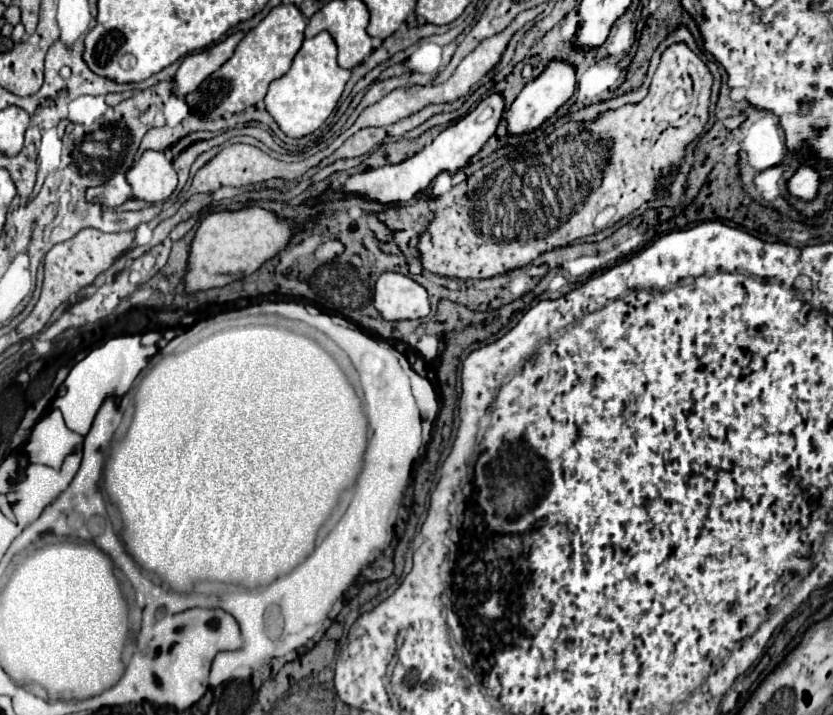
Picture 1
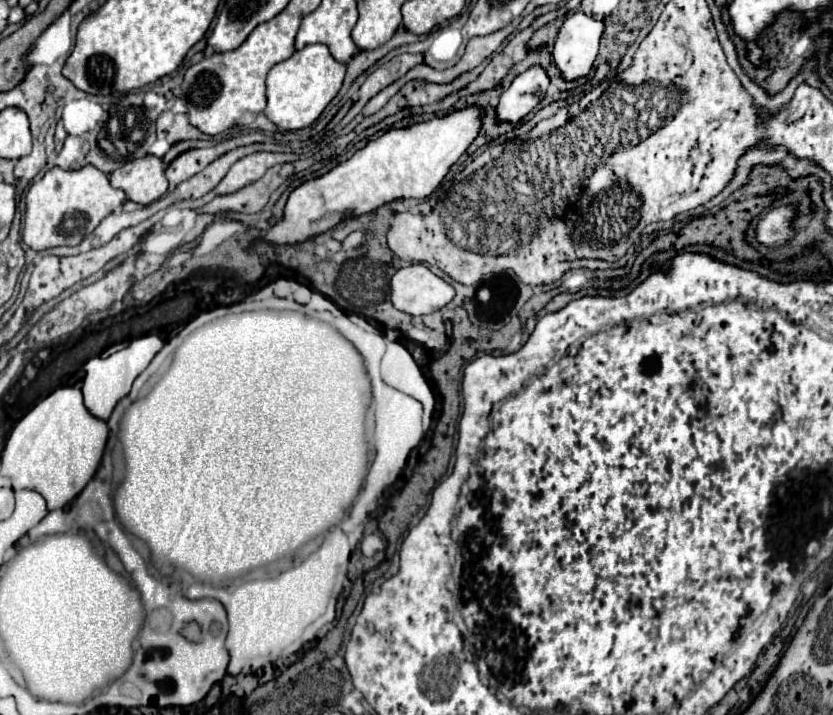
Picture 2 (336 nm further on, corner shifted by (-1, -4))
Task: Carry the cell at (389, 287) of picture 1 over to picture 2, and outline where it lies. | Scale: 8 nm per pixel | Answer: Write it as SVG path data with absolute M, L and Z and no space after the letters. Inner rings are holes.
M423 263L403 267L391 279L391 301L399 311L409 315L435 313L453 297L455 289Z

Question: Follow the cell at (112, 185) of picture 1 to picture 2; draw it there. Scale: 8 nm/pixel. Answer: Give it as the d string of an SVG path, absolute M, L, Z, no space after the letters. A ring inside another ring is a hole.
M85 165L77 171L51 167L41 181L29 187L25 201L23 241L35 251L45 251L59 245L79 245L109 213L117 211L127 201L127 195L121 189L111 187L105 173L93 165Z

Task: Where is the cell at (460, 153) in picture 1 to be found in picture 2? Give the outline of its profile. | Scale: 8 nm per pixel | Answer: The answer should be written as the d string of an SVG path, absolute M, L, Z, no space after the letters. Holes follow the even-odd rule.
M533 65L515 77L511 87L501 95L497 113L499 119L519 123L529 111L533 111L549 89L549 75L541 65Z

